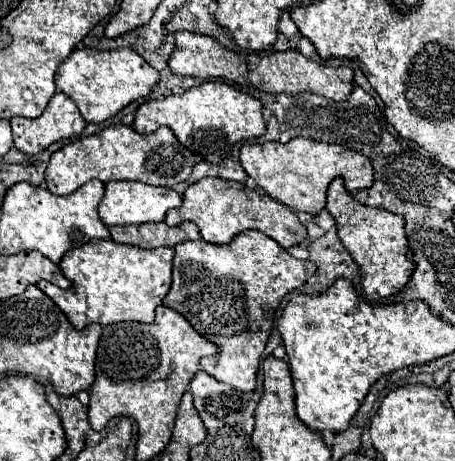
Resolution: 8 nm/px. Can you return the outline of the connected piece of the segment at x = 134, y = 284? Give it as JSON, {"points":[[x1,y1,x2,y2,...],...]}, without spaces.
{"points":[[112,239,90,241,88,245,68,251,60,269,64,277,72,281,70,289,60,289,48,281,40,281,38,287,64,311,76,329,84,329,92,323,112,325,120,321,152,323,154,309,162,303,172,281,172,247,140,249,134,245,122,245]]}

